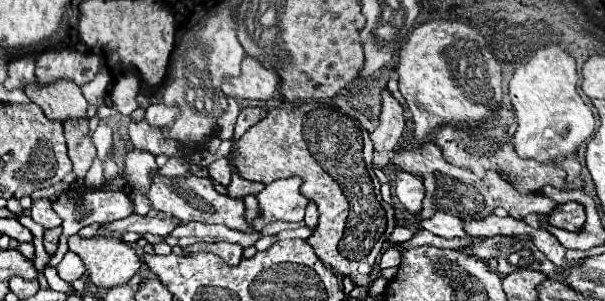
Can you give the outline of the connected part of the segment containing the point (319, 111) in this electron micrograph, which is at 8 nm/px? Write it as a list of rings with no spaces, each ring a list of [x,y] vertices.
[[[308,101],[294,109],[272,109],[262,121],[252,125],[236,143],[238,155],[232,161],[238,175],[248,181],[272,183],[276,179],[288,179],[292,175],[302,179],[302,195],[318,205],[318,225],[314,233],[306,239],[312,245],[318,259],[354,281],[354,285],[368,285],[372,265],[382,251],[388,235],[394,231],[394,209],[382,201],[380,181],[372,167],[372,139],[370,133],[344,111],[322,101]]]

